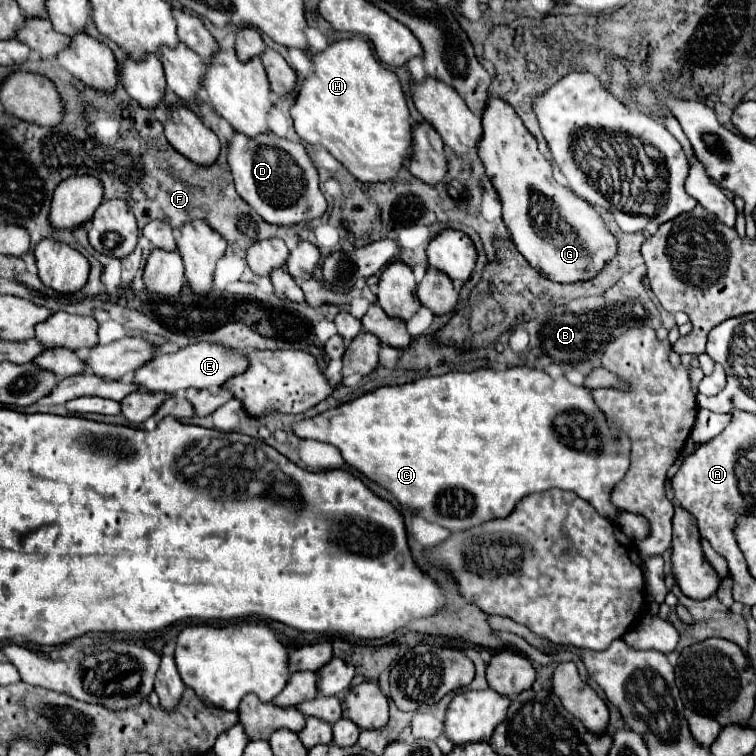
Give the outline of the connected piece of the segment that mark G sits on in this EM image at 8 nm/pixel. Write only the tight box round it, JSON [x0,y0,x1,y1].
[479,98,617,284]

